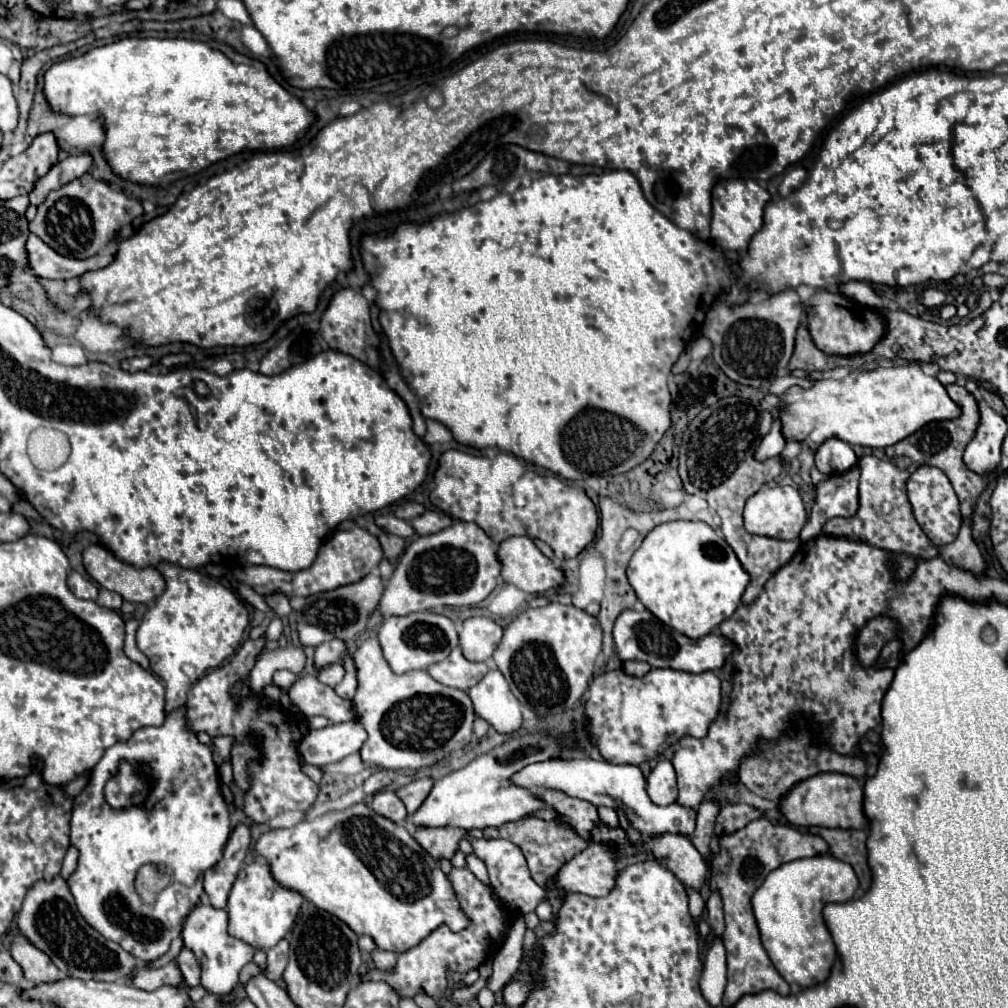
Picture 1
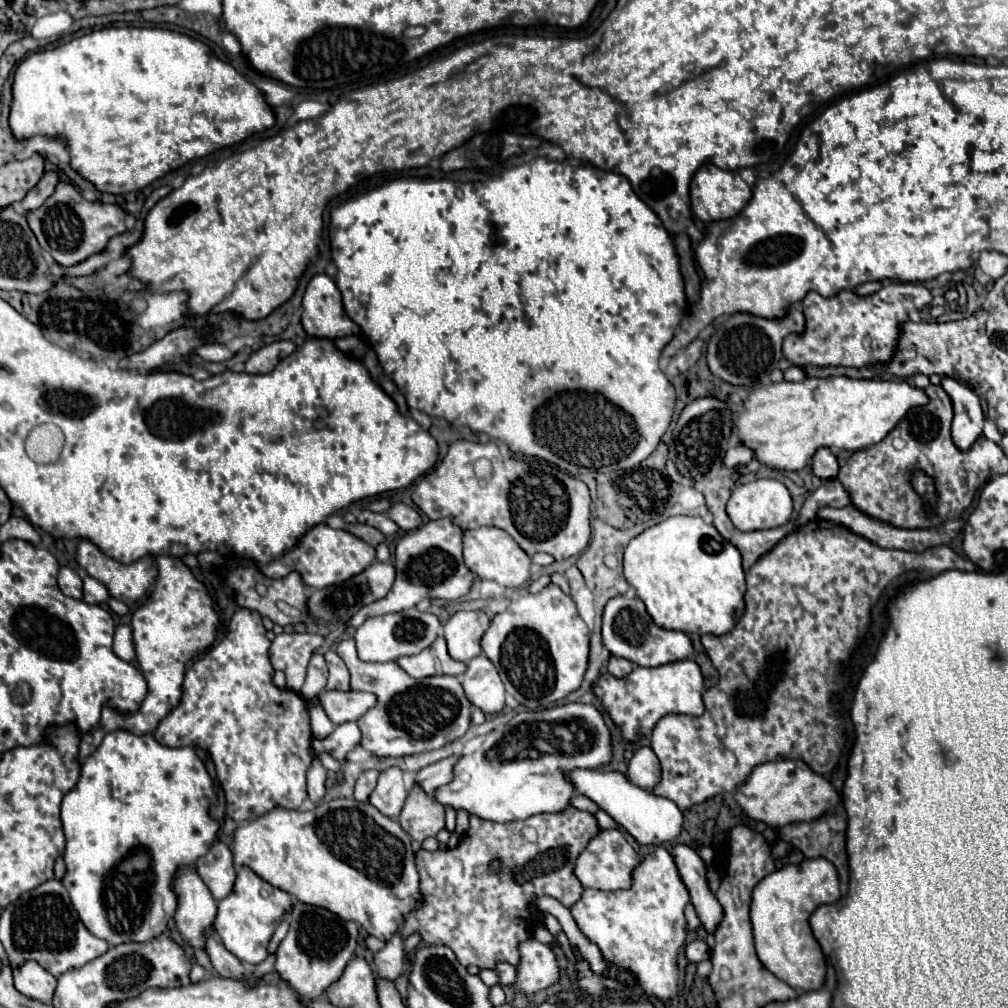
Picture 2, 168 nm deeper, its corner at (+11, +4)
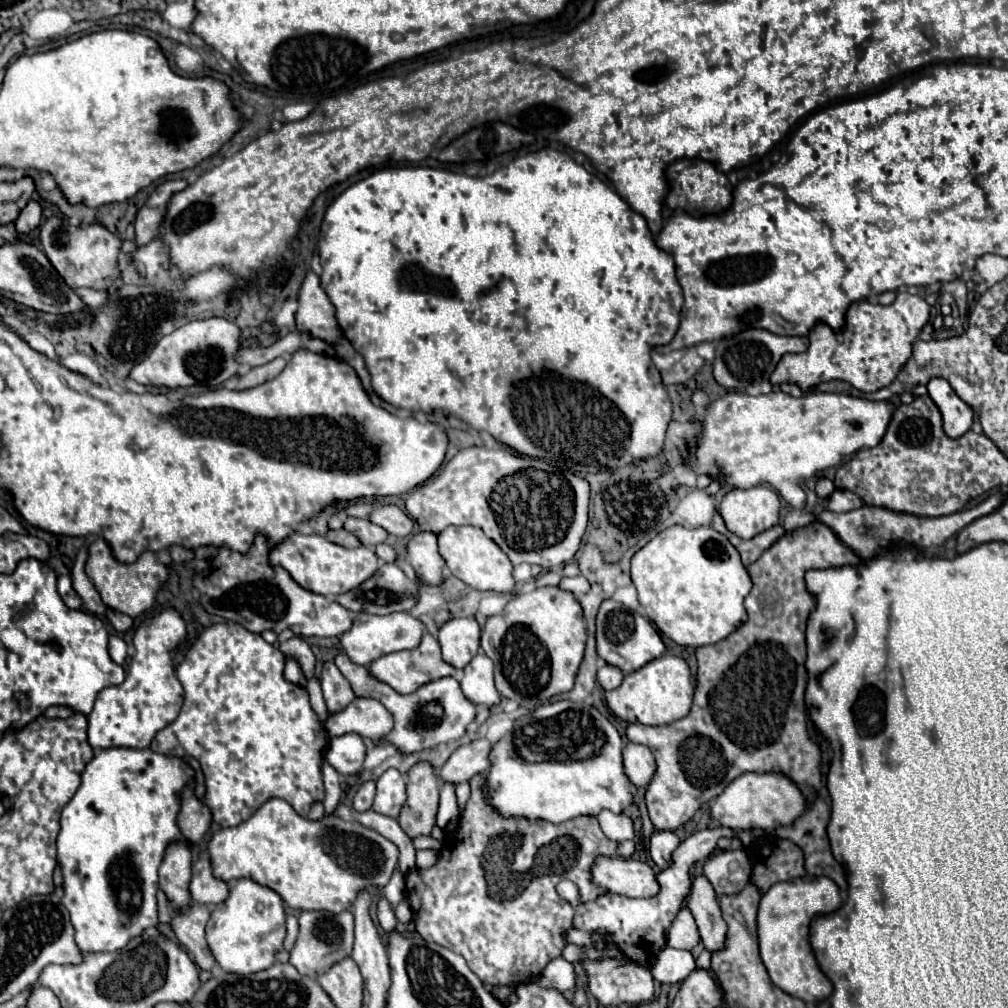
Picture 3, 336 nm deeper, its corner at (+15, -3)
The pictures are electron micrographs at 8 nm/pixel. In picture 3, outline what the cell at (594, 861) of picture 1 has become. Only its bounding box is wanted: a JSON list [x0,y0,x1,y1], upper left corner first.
[592,857,660,897]

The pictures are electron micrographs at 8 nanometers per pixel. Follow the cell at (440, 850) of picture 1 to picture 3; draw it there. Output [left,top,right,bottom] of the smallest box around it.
[398,761,440,839]

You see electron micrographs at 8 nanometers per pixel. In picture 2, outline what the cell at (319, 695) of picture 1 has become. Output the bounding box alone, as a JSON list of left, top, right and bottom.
[318,690,376,724]

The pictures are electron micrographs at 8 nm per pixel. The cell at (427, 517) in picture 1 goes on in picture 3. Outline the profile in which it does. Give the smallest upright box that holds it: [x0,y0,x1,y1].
[368,505,414,537]

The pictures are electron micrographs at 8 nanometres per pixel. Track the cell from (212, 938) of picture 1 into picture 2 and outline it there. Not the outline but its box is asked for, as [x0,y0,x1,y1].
[174,868,216,948]

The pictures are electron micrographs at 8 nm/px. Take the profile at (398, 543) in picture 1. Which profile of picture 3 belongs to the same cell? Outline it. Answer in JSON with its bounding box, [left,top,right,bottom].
[326,529,360,547]

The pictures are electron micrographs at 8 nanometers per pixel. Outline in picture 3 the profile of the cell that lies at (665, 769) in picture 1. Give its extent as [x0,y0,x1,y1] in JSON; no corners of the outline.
[624,741,656,787]

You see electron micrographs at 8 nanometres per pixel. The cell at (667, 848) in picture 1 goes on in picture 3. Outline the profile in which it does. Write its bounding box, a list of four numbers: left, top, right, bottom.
[688,875,726,953]

